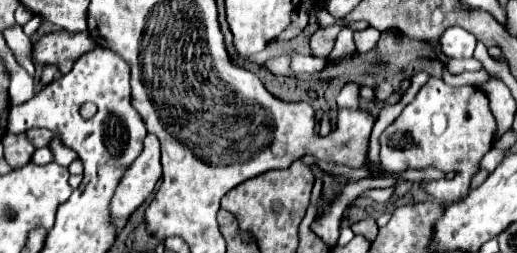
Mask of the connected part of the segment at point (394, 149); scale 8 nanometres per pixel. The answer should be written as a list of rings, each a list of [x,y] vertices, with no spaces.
[[[429,79],[417,93],[417,97],[403,109],[395,123],[391,123],[379,137],[381,147],[381,165],[385,171],[405,171],[405,169],[423,169],[423,167],[437,167],[441,171],[455,171],[455,179],[441,179],[441,181],[427,181],[423,183],[425,191],[433,195],[441,203],[453,203],[463,199],[469,193],[469,181],[479,171],[477,165],[481,157],[491,149],[495,131],[495,119],[489,111],[489,101],[477,87],[449,87],[443,79]]]

